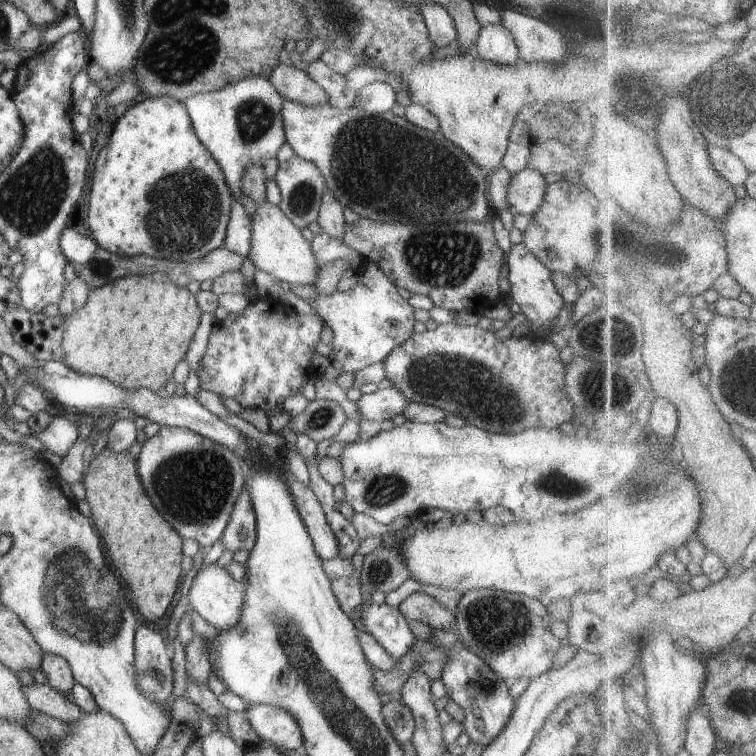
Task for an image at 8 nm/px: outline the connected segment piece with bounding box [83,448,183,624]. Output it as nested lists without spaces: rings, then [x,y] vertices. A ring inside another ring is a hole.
[[[105,448],[92,457],[84,478],[86,502],[90,505],[92,524],[104,540],[114,568],[132,592],[132,604],[141,620],[160,620],[172,604],[182,574],[182,536],[156,510],[144,492],[136,470],[136,458],[129,451],[112,452]]]

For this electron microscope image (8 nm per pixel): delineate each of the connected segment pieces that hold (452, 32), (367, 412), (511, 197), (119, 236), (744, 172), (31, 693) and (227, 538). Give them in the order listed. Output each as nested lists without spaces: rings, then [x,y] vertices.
[[[426,2],[424,6],[418,8],[419,13],[423,16],[428,34],[436,46],[436,50],[450,44],[457,38],[457,30],[454,21],[446,9],[438,3]]]
[[[393,386],[363,394],[356,403],[363,420],[382,423],[383,420],[390,420],[402,414],[411,402],[408,402],[408,398]]]
[[[528,167],[513,174],[506,190],[508,210],[512,214],[532,216],[540,208],[548,188],[544,175]]]
[[[169,96],[149,97],[142,102],[137,102],[119,118],[114,118],[113,129],[109,133],[109,140],[102,147],[96,161],[94,161],[94,173],[92,174],[92,186],[90,186],[90,200],[88,200],[88,228],[92,238],[100,248],[120,256],[146,255],[158,260],[192,262],[204,258],[213,250],[223,246],[224,237],[230,218],[233,196],[229,186],[224,180],[224,175],[216,159],[206,150],[200,139],[194,132],[190,115],[183,102]]]
[[[711,145],[712,162],[715,162],[716,170],[724,175],[734,186],[746,185],[750,178],[751,170],[743,158],[734,154],[729,148]]]
[[[48,683],[24,686],[24,696],[28,704],[36,712],[42,712],[65,723],[78,722],[82,718],[82,710],[67,694],[53,689]]]
[[[244,484],[240,498],[234,504],[230,520],[224,529],[222,544],[224,550],[252,550],[257,537],[256,514],[248,494],[248,484]]]

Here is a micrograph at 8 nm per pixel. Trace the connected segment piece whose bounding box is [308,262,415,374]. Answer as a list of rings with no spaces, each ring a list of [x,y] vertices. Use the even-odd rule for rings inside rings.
[[[370,262],[360,266],[359,275],[351,290],[336,291],[330,296],[317,293],[308,300],[333,332],[330,364],[339,374],[356,374],[366,366],[383,362],[396,346],[406,342],[413,334],[415,308],[398,293],[398,287],[390,282],[390,278]]]

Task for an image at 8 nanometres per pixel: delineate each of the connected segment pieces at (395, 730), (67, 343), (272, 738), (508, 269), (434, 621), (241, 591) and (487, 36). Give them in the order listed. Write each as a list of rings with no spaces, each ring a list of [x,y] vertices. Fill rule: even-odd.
[[[391,700],[382,705],[382,714],[384,714],[384,722],[388,724],[388,730],[392,732],[396,742],[400,746],[411,743],[415,731],[415,720],[410,708],[402,700]]]
[[[157,272],[146,276],[117,278],[92,290],[80,310],[63,316],[64,360],[62,362],[68,368],[76,370],[78,374],[99,376],[124,390],[146,388],[152,392],[163,392],[166,384],[173,377],[176,364],[186,357],[202,312],[196,302],[195,294],[187,287],[176,286],[175,281],[168,278],[166,274]]]
[[[265,704],[244,710],[251,728],[262,743],[274,744],[287,750],[302,749],[302,731],[298,722],[286,710]]]
[[[524,243],[512,246],[510,254],[504,254],[502,258],[502,268],[500,268],[501,276],[506,276],[511,287],[510,297],[519,304],[524,316],[528,318],[531,326],[548,326],[556,321],[562,308],[566,306],[566,302],[562,300],[562,296],[556,292],[552,273],[543,263],[535,256],[532,256]]]
[[[412,593],[400,605],[404,618],[423,622],[436,630],[450,630],[455,614],[426,593]]]
[[[218,562],[201,566],[192,580],[188,594],[189,607],[196,610],[210,626],[217,632],[224,632],[234,628],[240,622],[242,608],[244,608],[244,594],[246,594],[245,581],[236,581],[224,566]]]
[[[488,24],[480,29],[473,53],[502,66],[514,66],[520,58],[512,33],[501,24]]]

